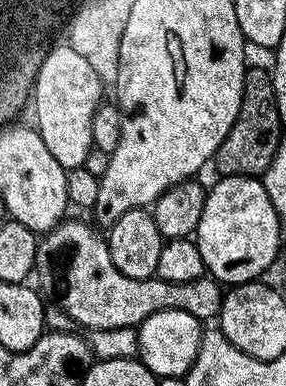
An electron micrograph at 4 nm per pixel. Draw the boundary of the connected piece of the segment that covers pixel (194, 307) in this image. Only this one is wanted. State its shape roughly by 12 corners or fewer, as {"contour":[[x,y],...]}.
{"contour":[[88,222],[38,239],[38,285],[51,250],[71,250],[57,304],[87,332],[137,328],[166,310],[218,319],[214,278],[133,280]]}

